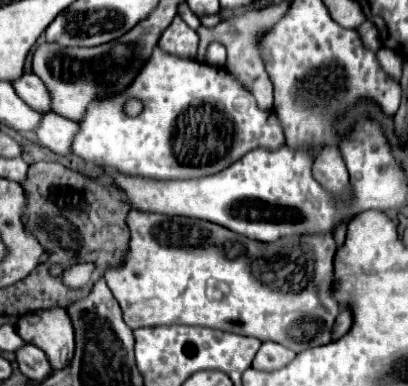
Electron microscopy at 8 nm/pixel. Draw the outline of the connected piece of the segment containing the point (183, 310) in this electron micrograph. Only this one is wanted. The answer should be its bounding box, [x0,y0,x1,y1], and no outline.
[106,210,340,352]

